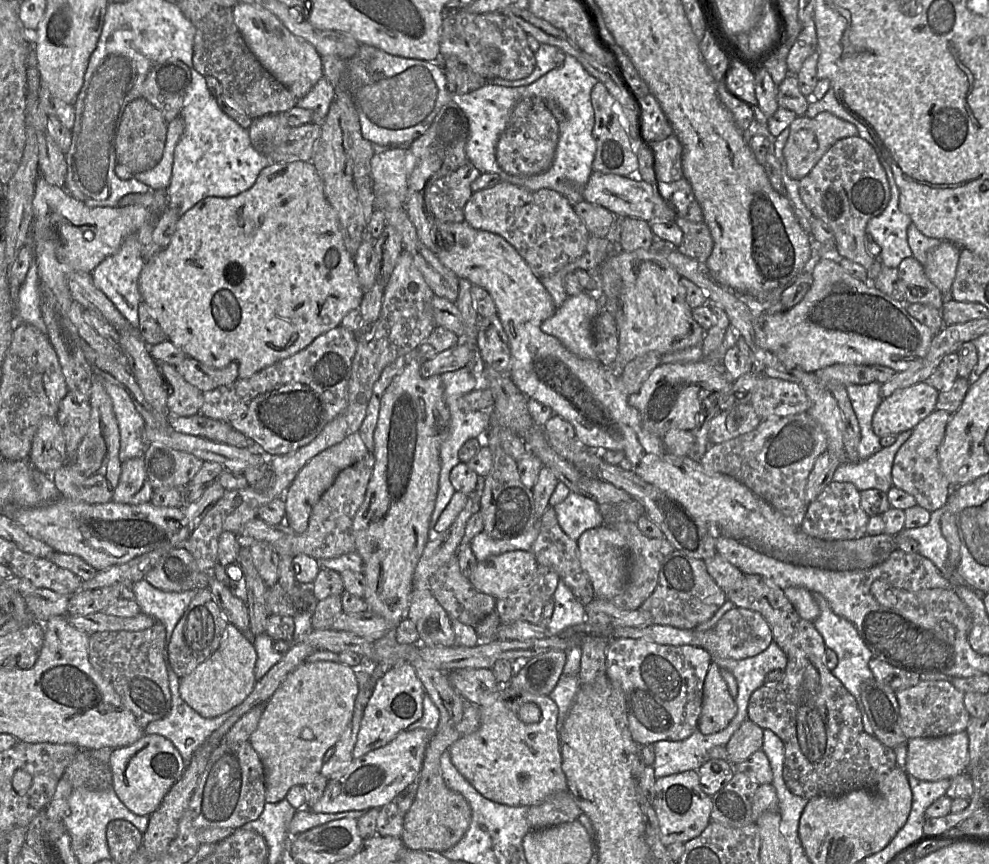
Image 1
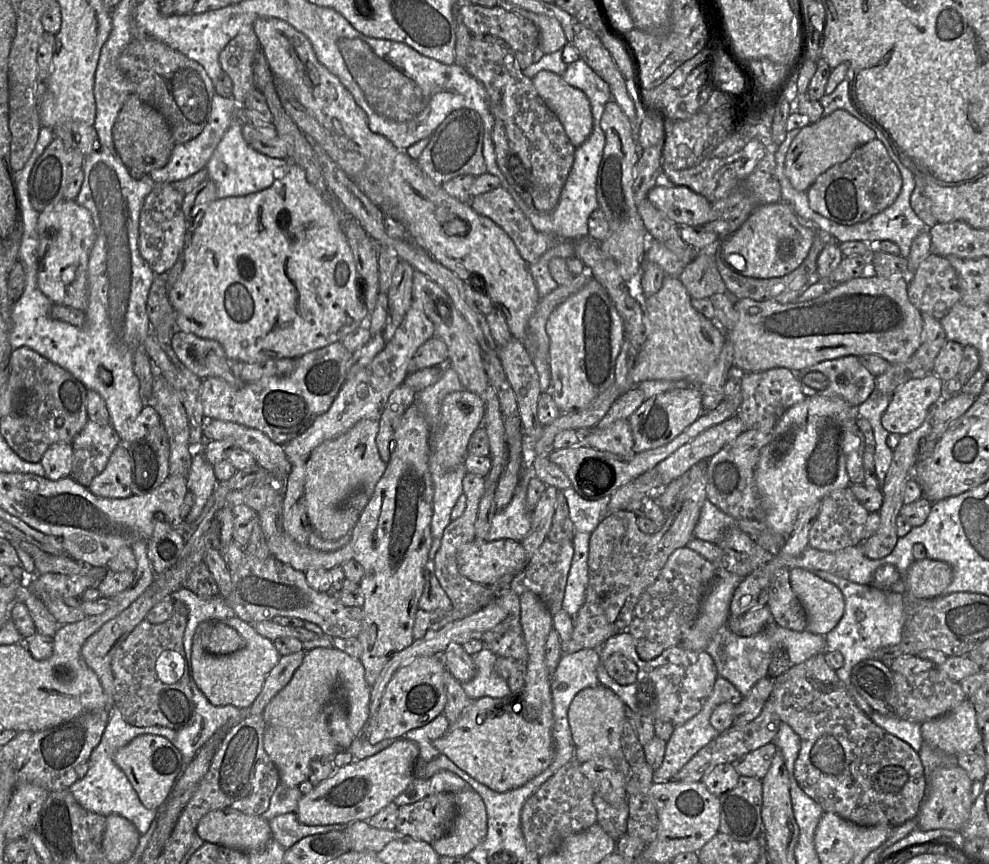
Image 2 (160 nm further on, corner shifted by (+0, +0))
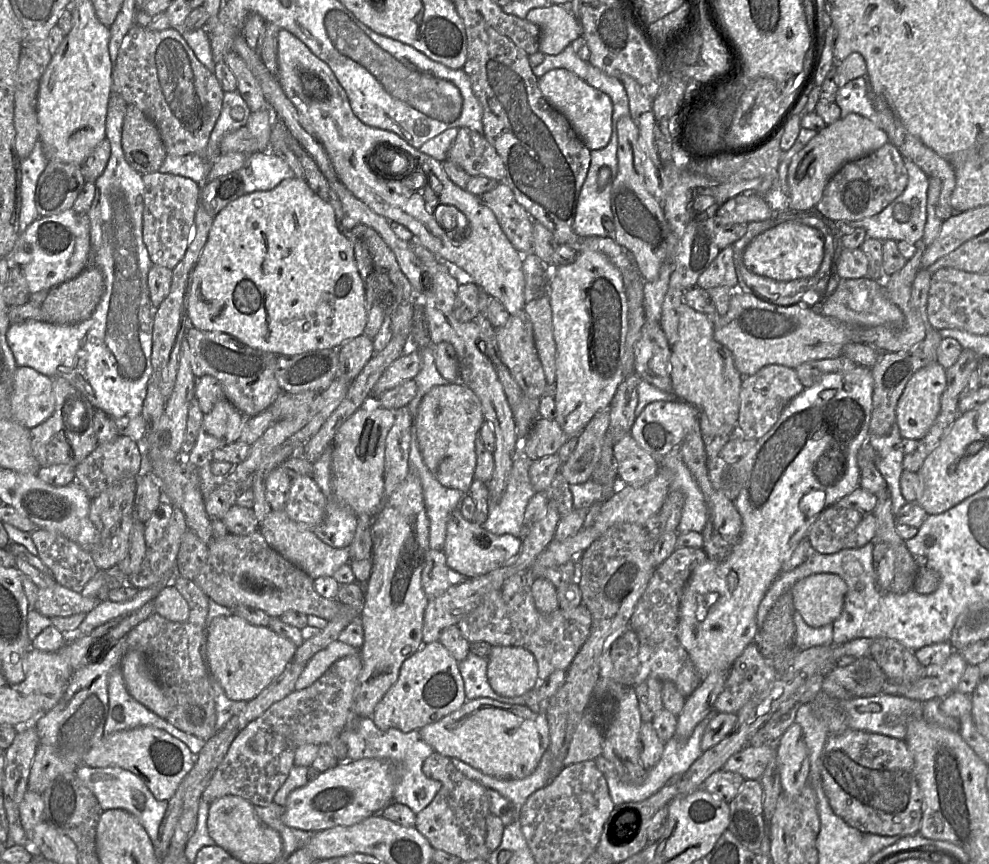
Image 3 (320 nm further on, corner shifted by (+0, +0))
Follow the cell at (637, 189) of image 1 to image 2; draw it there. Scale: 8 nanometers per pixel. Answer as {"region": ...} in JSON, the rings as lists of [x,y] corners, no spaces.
{"region":[[[655,186],[647,200],[678,226],[703,226],[715,219],[711,203],[702,195],[683,186]]]}

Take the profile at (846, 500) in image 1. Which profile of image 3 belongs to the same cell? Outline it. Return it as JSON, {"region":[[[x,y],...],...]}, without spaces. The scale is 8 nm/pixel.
{"region":[[[835,504],[826,507],[807,535],[813,550],[820,554],[834,554],[842,550],[846,537],[856,528],[863,515],[859,510]]]}

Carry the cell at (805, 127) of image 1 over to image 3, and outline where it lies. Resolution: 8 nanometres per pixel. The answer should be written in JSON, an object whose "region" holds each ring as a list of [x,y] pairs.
{"region":[[[850,113],[817,132],[792,159],[788,167],[788,195],[790,208],[796,212],[814,211],[832,176],[847,162],[859,159],[888,143],[885,131],[869,119]]]}

